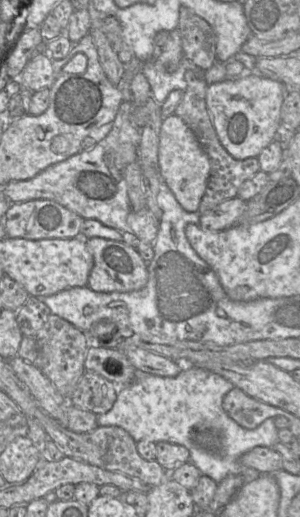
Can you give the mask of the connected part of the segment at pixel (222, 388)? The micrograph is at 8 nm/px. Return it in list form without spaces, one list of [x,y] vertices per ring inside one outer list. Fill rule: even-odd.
[[[185,365],[184,369],[175,377],[161,377],[137,370],[137,378],[131,383],[120,387],[117,399],[105,414],[98,414],[98,426],[118,426],[126,430],[136,442],[151,441],[154,443],[168,442],[182,445],[190,451],[193,463],[203,475],[219,483],[229,475],[242,475],[248,484],[263,474],[256,469],[246,467],[239,462],[240,457],[255,447],[271,448],[279,442],[278,429],[273,418],[266,419],[255,429],[246,429],[235,422],[224,410],[223,401],[226,394],[235,386],[222,376],[195,365]],[[213,429],[220,434],[224,447],[223,453],[211,454],[199,447],[194,440],[194,433],[198,430]]]

